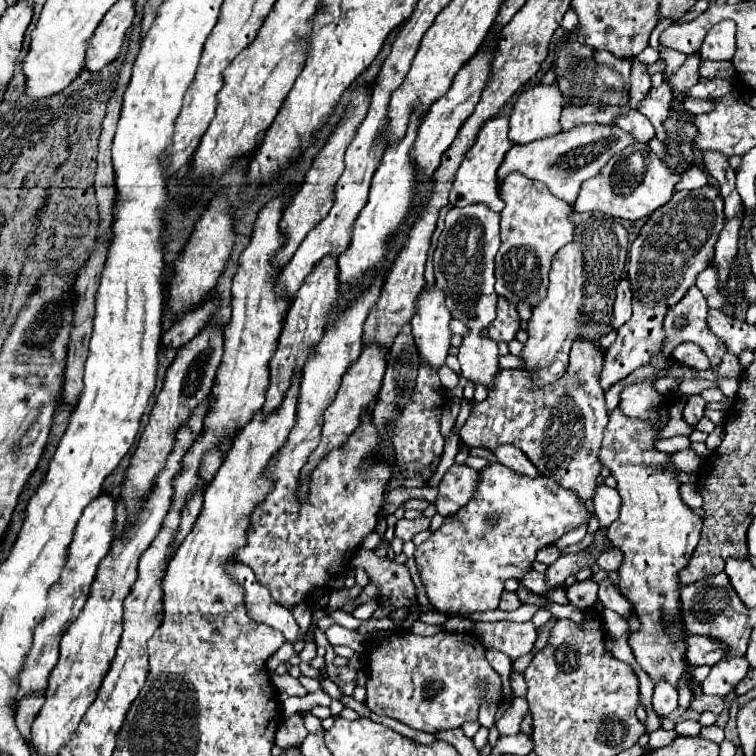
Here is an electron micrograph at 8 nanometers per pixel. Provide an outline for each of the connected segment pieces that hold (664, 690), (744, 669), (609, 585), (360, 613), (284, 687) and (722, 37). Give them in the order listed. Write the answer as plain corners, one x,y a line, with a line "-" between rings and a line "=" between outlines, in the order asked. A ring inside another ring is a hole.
657,684
653,694
653,710
659,718
665,718
677,708
677,690
671,684
=
743,656
725,658
719,664
715,664
709,672
709,676
703,680
703,692
715,694
715,696
727,696
735,690
735,686
745,678
749,672
749,662
=
603,578
597,582
599,584
599,602
609,608
609,610
615,610
619,616
627,618
627,616
633,616
633,608
629,606
629,602
621,596
621,592
613,586
613,582
609,578
=
369,600
369,602
365,602
363,606
359,606
359,608
355,608
355,612
353,612
353,616
355,618
359,618
359,620
369,620
371,616
373,616
373,612
379,608
379,604
377,604
377,600
=
273,674
271,680
273,680
273,684
275,684
281,692
285,692
287,696
305,696
305,694
307,694
307,690
301,686
301,682
299,682
297,678
289,676
289,674
285,674
285,676
=
723,20
715,24
703,40
701,58
703,60
731,60
735,52
735,24

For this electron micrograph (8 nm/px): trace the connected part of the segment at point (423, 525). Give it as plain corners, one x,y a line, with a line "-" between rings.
421,516
421,518
417,518
417,520
399,520
397,522
397,526
395,526
395,536
399,536
401,540
411,540
417,532
423,532
423,530
427,530
429,528
429,518
425,518
425,516

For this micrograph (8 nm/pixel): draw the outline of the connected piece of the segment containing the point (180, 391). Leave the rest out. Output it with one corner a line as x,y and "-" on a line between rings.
205,328
179,350
175,362
169,366
163,390
157,396
157,404
155,404
155,408
149,416
149,424
147,424
147,428
145,428
141,440
139,440
139,446
133,454
133,458
131,458
127,478
121,484
121,498
127,504
129,520
133,520
137,516
143,496
151,490
151,486
155,484
157,472
165,466
165,460
167,460
169,452
173,450
173,440
175,440
177,428
183,426
189,420
191,412
211,392
213,382
215,382
215,372
221,364
221,356
223,356
223,330

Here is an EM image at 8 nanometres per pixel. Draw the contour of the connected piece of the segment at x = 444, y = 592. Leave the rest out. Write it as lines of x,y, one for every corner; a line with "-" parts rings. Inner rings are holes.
497,462
487,464
479,474
473,498
457,514
445,518
441,528
437,528
415,550
415,562
429,602
439,612
455,614
495,610
499,606
505,580
521,580
531,570
531,564
541,548
555,544
565,532
581,526
583,522
589,522
589,518
591,514
585,508
585,504
577,500
573,492
557,486
555,480
549,480
545,476
523,476

